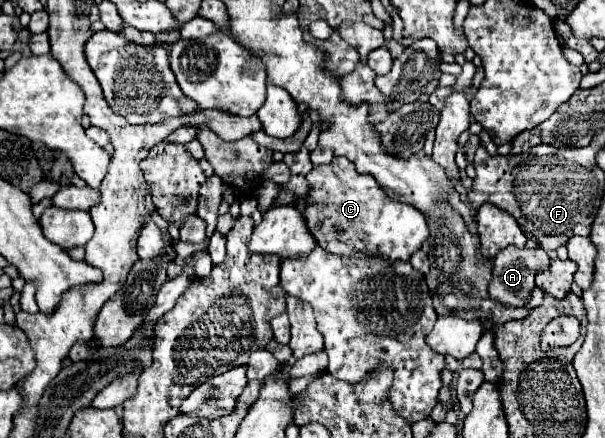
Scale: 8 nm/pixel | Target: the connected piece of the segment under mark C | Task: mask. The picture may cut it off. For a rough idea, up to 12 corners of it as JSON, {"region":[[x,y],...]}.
{"region":[[348,158],[312,168],[302,214],[336,256],[410,260],[424,214]]}

